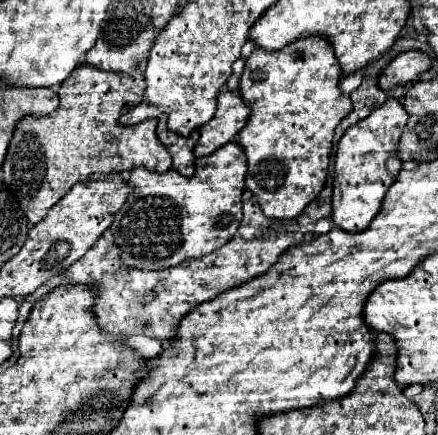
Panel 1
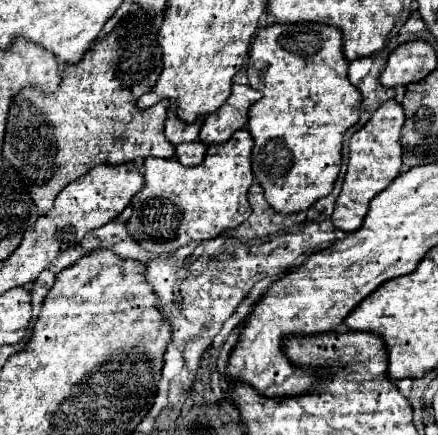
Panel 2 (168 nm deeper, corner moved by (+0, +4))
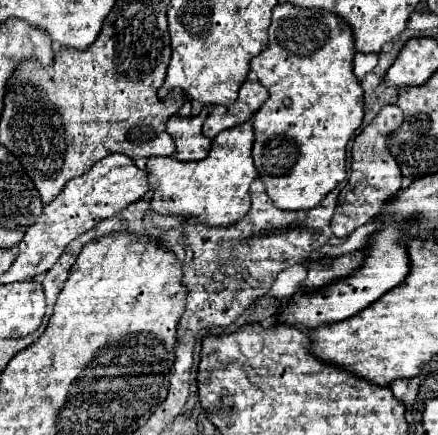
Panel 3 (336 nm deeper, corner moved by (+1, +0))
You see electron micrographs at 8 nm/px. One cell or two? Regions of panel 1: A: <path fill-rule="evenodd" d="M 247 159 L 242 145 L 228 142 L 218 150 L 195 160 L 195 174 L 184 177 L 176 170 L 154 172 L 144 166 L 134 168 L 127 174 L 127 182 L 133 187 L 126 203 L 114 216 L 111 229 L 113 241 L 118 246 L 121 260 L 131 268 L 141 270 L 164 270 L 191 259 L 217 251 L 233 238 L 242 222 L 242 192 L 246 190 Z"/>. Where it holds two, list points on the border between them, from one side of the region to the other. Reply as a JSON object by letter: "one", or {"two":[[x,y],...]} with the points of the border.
{"A":"one"}

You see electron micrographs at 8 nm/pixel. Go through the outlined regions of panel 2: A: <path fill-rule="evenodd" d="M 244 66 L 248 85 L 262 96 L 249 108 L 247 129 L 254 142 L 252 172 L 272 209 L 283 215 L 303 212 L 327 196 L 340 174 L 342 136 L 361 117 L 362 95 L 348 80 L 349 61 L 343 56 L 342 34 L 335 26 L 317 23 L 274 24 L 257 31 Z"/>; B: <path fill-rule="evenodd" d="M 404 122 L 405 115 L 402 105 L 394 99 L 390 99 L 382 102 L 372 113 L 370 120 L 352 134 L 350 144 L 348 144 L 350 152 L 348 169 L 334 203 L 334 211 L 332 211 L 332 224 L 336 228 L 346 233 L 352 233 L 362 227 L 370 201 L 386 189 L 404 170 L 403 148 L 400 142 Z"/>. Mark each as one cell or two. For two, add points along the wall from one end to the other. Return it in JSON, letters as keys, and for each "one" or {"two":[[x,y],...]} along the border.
{"A":"one","B":"one"}

